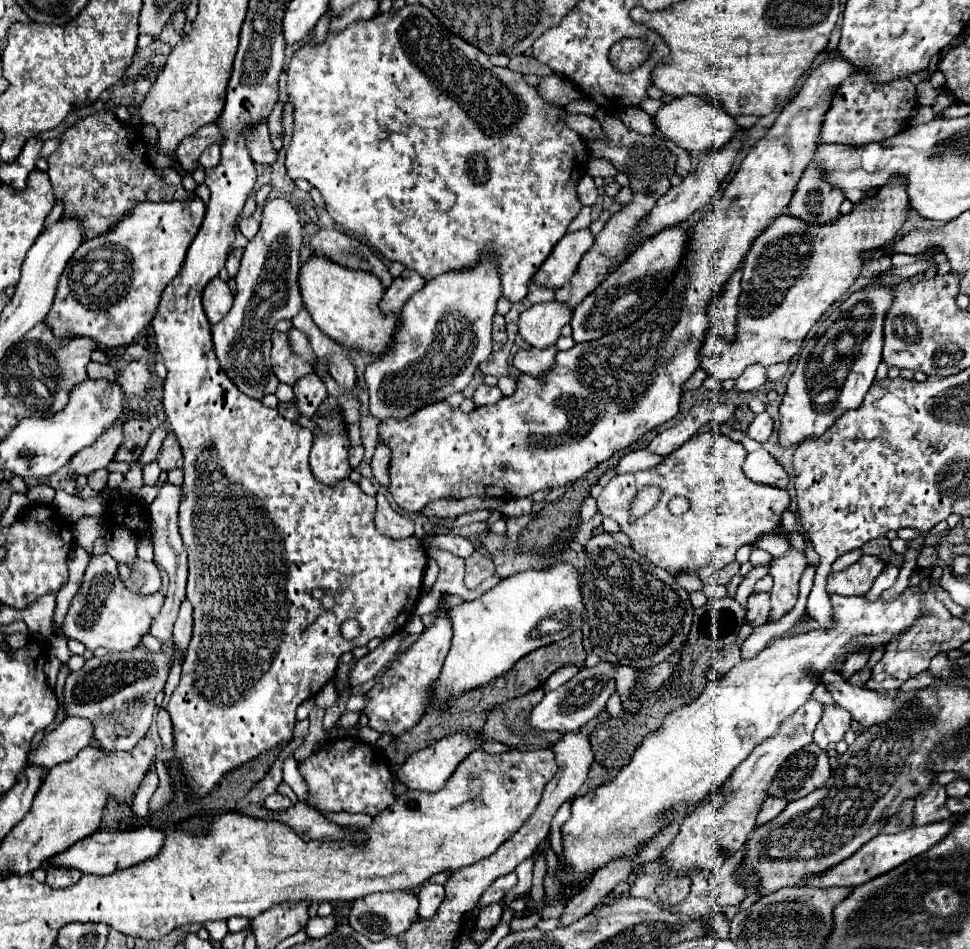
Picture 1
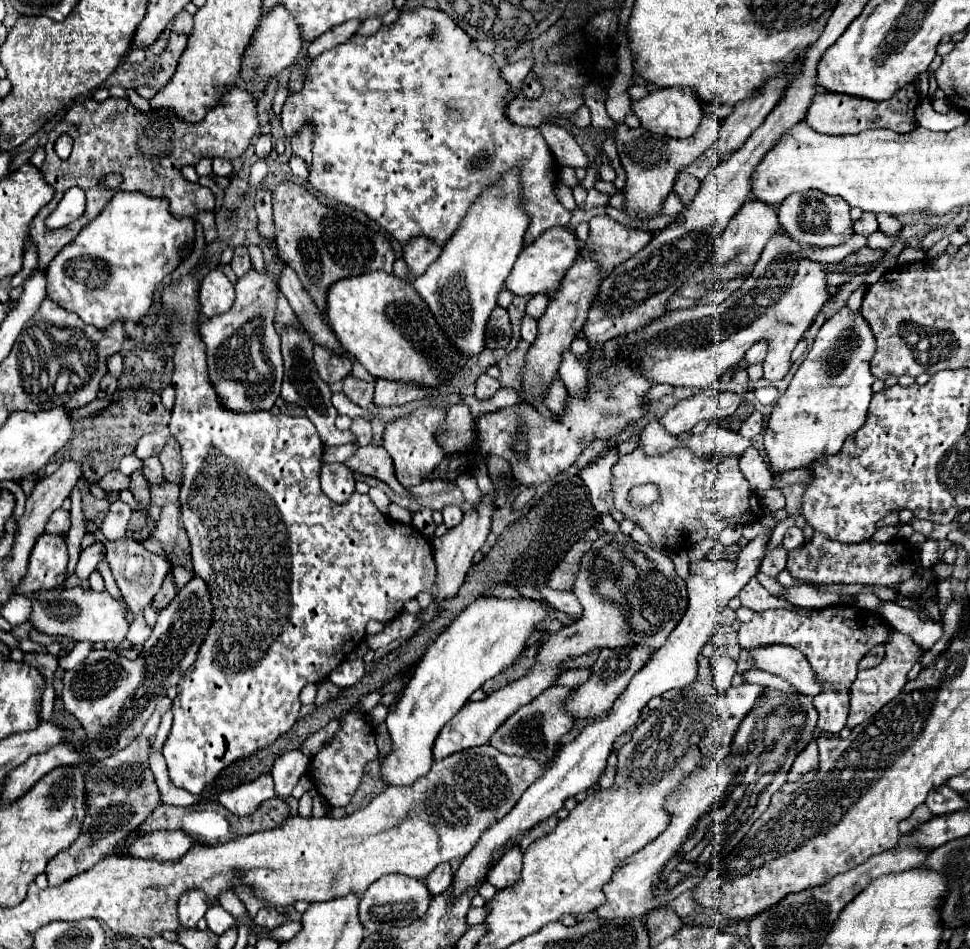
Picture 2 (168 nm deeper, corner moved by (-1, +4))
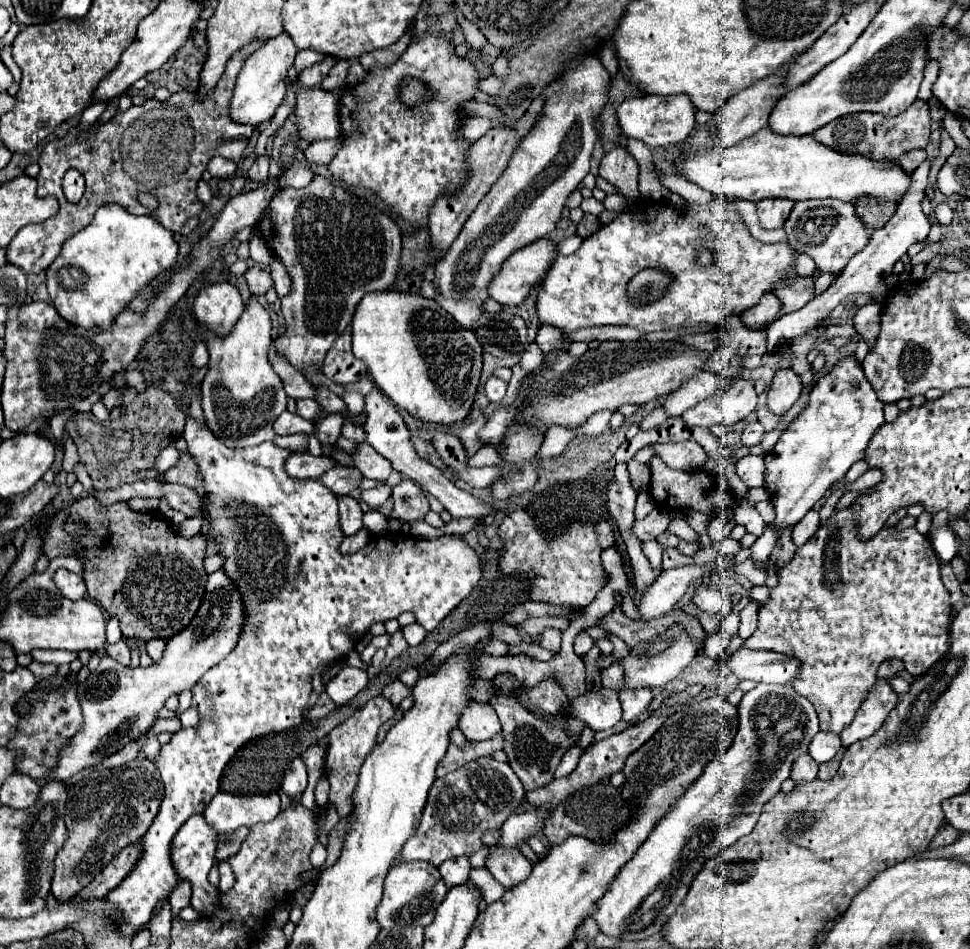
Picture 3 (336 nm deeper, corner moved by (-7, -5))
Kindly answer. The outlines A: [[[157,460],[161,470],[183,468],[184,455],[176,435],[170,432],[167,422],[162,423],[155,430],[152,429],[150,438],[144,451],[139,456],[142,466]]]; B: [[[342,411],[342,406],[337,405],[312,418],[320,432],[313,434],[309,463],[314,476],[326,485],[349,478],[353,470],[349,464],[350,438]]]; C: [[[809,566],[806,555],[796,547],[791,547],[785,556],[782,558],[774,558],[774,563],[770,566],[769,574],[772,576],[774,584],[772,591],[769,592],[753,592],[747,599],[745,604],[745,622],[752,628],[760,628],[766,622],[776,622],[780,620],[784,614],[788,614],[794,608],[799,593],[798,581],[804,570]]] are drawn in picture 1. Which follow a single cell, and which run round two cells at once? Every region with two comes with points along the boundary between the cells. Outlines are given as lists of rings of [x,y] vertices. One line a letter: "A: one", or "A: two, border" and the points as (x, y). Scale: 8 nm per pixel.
A: two, border (169, 431), (161, 441), (156, 454), (157, 459)
B: one
C: two, border (769, 593), (770, 609), (766, 615), (767, 621)

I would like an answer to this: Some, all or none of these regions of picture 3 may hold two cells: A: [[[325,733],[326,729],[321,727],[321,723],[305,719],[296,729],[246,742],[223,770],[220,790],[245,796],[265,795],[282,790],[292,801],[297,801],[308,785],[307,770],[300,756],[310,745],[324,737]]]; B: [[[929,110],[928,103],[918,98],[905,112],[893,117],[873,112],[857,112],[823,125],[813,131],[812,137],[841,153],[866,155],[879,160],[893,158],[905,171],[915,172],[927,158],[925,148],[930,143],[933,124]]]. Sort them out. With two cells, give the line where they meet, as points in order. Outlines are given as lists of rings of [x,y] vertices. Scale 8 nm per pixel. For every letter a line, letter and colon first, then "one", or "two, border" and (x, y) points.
A: two, border (299, 756), (284, 770), (280, 784), (281, 789)
B: two, border (924, 150), (922, 148), (908, 150), (896, 160)

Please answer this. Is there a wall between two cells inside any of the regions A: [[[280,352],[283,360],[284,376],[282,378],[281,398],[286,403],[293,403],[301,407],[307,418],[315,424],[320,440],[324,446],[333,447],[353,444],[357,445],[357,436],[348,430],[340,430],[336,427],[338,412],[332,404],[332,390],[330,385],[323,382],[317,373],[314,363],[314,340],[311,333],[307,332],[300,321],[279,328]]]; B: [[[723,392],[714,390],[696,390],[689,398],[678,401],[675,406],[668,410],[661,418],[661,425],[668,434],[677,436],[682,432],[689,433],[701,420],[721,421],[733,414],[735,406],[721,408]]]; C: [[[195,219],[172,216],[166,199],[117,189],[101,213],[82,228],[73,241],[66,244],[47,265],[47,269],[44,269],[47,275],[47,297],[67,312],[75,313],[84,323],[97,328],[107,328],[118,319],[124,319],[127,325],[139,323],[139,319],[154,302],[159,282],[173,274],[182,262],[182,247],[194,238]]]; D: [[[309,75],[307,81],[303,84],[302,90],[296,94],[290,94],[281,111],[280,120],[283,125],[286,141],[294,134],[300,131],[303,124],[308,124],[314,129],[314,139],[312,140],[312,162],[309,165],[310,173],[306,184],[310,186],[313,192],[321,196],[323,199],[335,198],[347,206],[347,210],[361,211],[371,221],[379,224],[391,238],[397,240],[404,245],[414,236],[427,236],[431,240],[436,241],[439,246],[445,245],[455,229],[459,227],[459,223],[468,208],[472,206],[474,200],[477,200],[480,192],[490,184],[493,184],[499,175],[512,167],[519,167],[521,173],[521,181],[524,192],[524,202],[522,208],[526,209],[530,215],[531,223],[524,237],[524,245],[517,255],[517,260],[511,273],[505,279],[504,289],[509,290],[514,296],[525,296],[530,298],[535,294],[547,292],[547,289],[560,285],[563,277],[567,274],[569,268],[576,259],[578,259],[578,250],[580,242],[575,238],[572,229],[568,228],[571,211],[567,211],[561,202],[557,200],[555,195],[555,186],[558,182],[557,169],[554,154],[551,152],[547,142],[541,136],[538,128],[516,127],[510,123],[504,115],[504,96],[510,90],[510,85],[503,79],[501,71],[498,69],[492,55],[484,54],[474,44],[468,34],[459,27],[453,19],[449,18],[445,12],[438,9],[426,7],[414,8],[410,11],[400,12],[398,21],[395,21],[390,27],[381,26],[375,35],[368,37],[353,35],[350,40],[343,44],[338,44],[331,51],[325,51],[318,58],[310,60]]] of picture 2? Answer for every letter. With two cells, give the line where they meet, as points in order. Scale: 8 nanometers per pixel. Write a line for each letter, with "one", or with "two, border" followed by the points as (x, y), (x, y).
A: one
B: one
C: one
D: two, border (567, 227), (551, 227), (524, 245)

